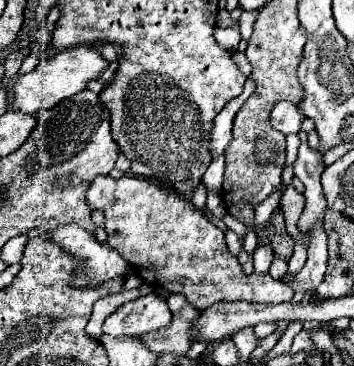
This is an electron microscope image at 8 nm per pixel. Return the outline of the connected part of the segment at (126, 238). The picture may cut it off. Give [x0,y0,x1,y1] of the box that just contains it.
[86,176,292,310]

